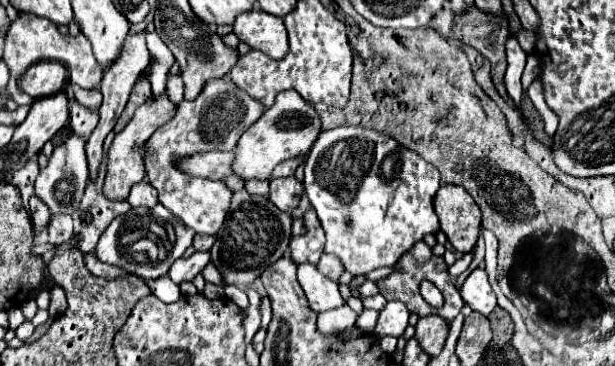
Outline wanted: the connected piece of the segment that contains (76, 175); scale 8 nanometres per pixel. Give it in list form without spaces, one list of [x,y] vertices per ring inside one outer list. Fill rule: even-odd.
[[[71,133],[67,141],[57,145],[49,157],[47,167],[39,173],[35,181],[35,195],[51,209],[51,213],[75,213],[77,205],[83,197],[83,191],[87,187],[89,179],[89,163],[85,155],[85,139],[81,139],[77,133]]]

